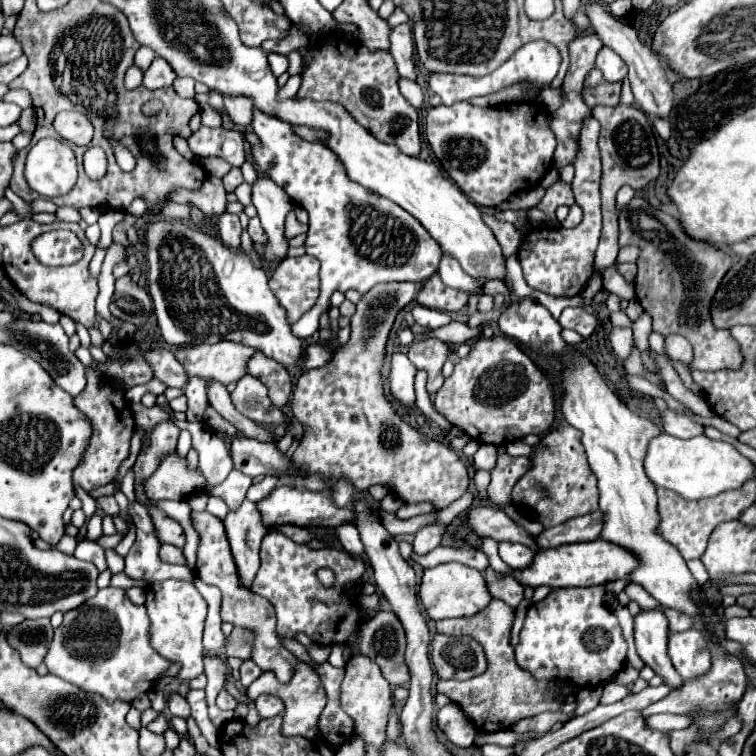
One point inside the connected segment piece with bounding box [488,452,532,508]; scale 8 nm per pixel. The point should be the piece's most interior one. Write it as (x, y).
(508, 470)

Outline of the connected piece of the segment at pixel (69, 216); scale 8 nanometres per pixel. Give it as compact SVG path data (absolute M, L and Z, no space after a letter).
M72 206L58 208L56 216L58 216L58 220L64 220L64 222L80 222L80 212L76 208L72 208Z

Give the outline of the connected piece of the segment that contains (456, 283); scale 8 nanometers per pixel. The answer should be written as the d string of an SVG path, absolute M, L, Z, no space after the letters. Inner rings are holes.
M442 252L438 272L440 272L440 278L444 280L444 284L448 284L452 288L458 288L458 290L462 290L466 294L480 294L480 290L482 290L482 286L472 276L468 276L462 270L462 266L446 252Z

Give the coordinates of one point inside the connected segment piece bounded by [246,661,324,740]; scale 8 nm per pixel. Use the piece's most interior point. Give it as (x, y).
(302, 696)

